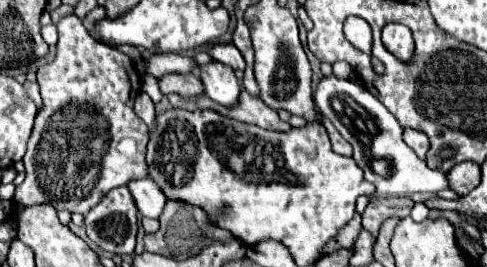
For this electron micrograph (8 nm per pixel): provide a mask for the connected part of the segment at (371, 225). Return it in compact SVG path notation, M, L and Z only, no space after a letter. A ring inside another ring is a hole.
M372 198L366 210L362 212L362 226L376 238L378 228L386 218L392 216L406 218L410 216L412 206L414 206L412 198Z

